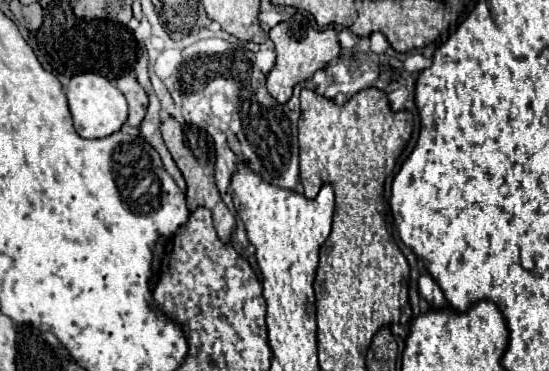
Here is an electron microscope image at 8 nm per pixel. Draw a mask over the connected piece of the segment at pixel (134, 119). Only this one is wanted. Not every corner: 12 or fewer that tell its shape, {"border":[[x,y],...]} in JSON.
{"border":[[130,74],[118,78],[128,100],[128,124],[140,126],[148,96]]}

